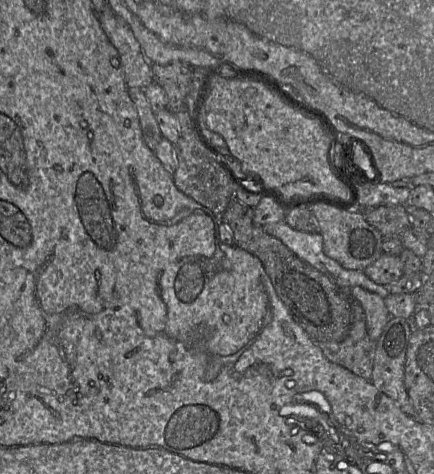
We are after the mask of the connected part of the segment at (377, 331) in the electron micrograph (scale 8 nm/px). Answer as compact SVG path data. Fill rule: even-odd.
M359 286L351 289L351 295L360 302L365 312L369 337L371 340L377 341L390 319L384 298Z

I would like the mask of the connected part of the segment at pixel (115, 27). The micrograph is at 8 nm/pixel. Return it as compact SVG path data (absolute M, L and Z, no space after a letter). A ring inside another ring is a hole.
M108 6L98 15L101 28L117 49L128 88L145 89L153 82L151 64L127 23Z

